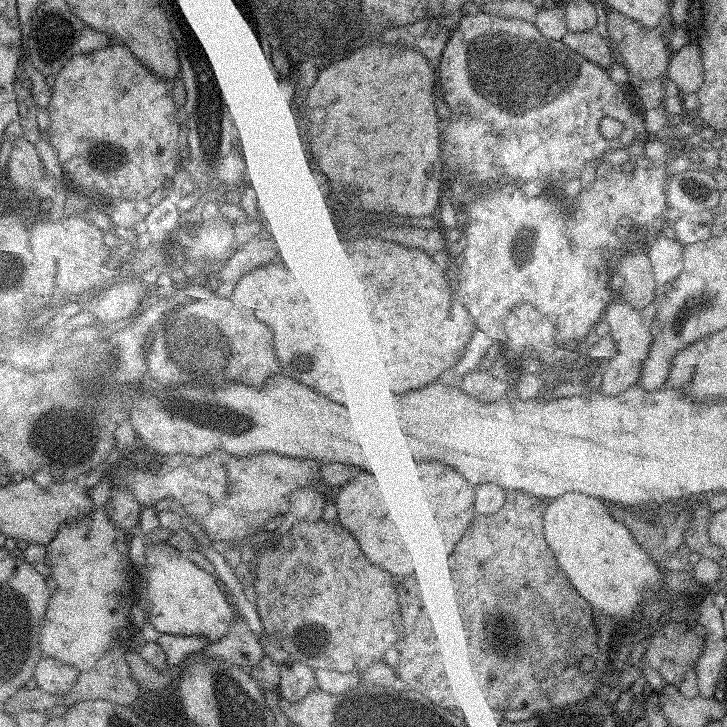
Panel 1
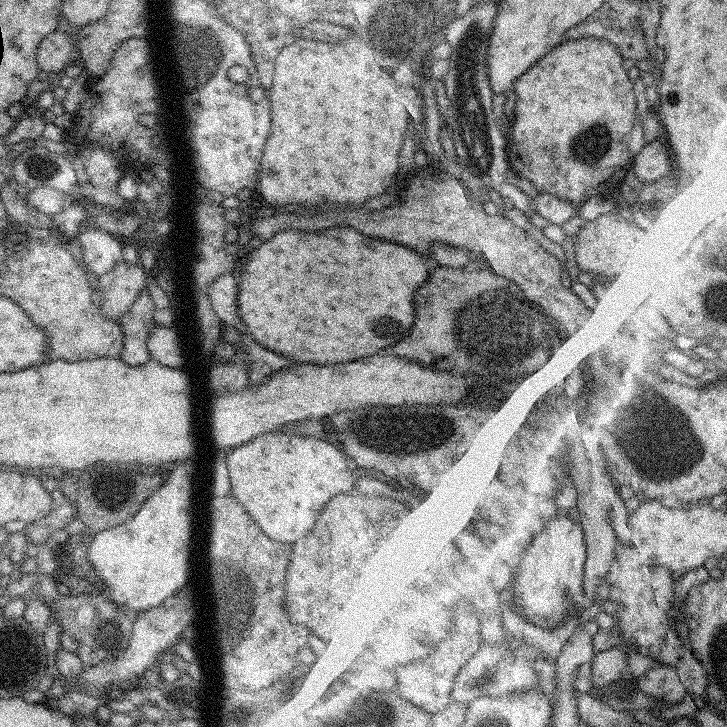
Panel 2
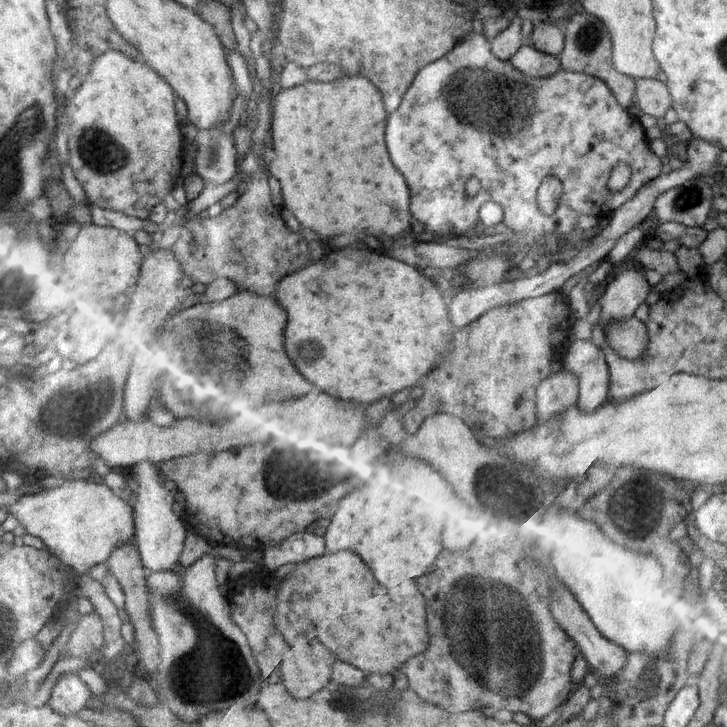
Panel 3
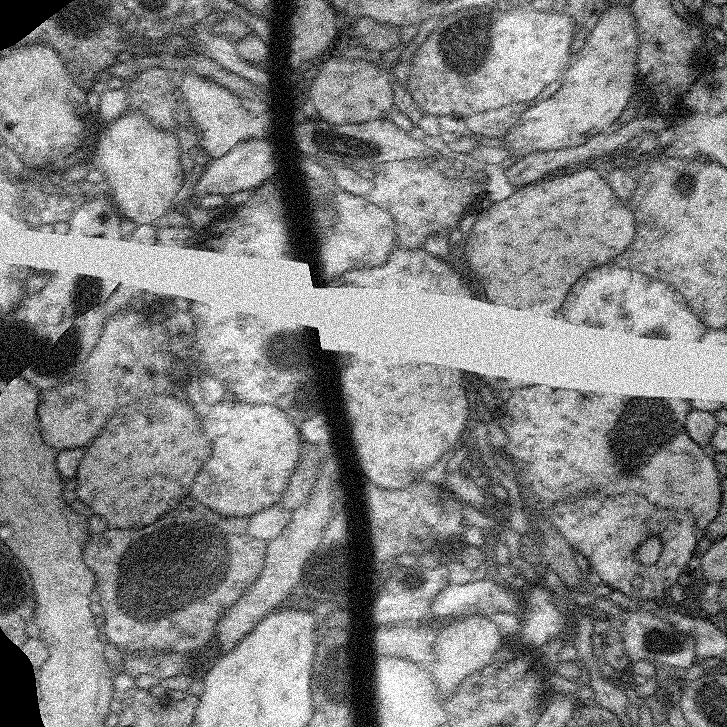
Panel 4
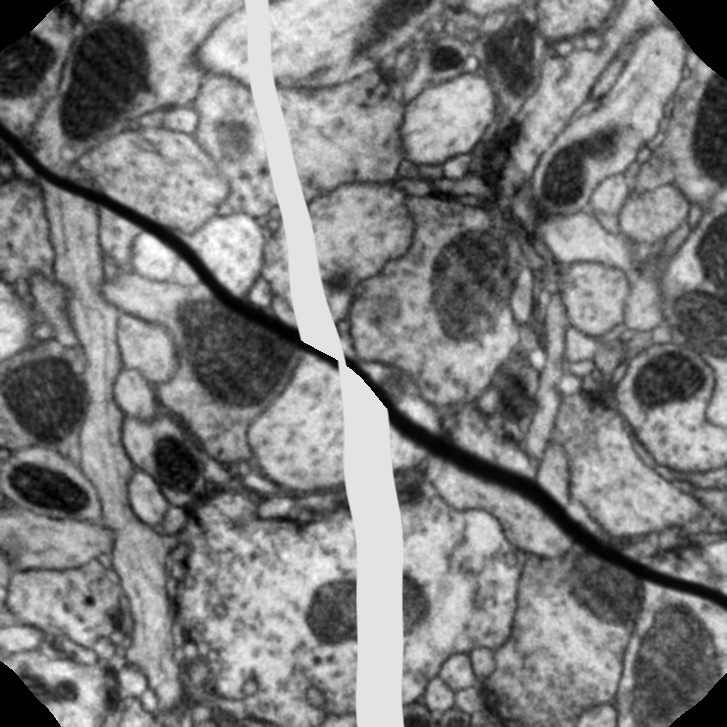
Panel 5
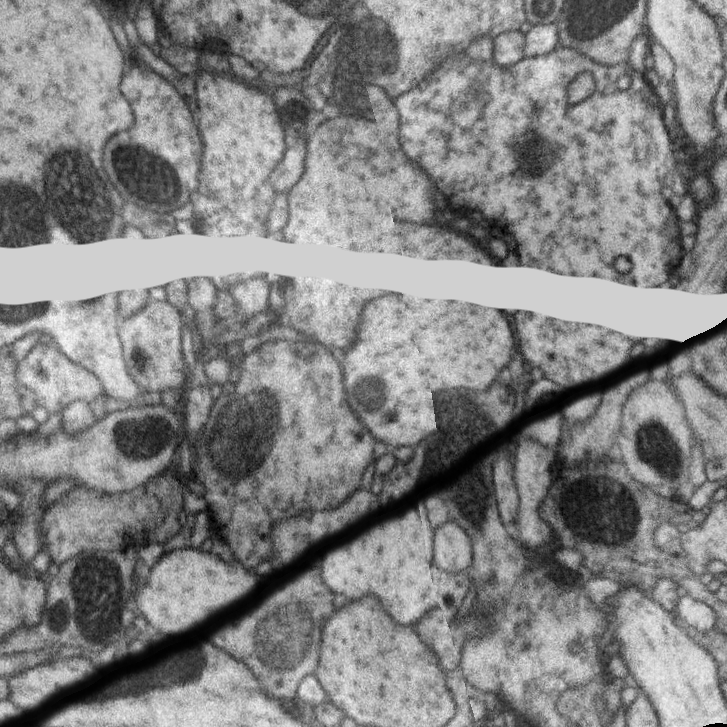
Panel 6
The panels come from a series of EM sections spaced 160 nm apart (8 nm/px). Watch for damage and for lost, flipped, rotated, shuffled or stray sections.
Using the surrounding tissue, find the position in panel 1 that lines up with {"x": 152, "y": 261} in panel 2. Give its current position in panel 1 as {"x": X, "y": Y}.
{"x": 609, "y": 281}

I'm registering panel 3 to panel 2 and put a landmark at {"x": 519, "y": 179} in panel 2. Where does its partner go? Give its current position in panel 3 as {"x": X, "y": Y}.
{"x": 183, "y": 183}

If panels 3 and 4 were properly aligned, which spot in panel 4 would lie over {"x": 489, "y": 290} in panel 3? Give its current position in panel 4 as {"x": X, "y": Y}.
{"x": 468, "y": 482}

